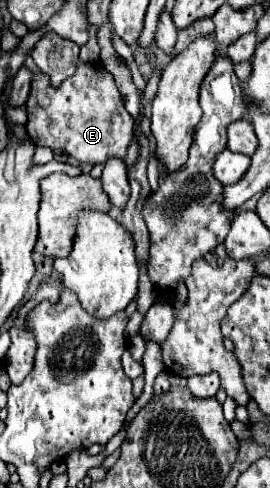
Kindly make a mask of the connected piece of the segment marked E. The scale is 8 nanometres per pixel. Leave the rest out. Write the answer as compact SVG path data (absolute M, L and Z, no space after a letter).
M79 61L77 71L59 89L53 89L47 75L33 69L31 91L27 97L27 131L37 145L63 149L79 161L105 163L111 157L125 159L127 147L133 141L133 121L123 107L123 99L113 75L103 65Z

